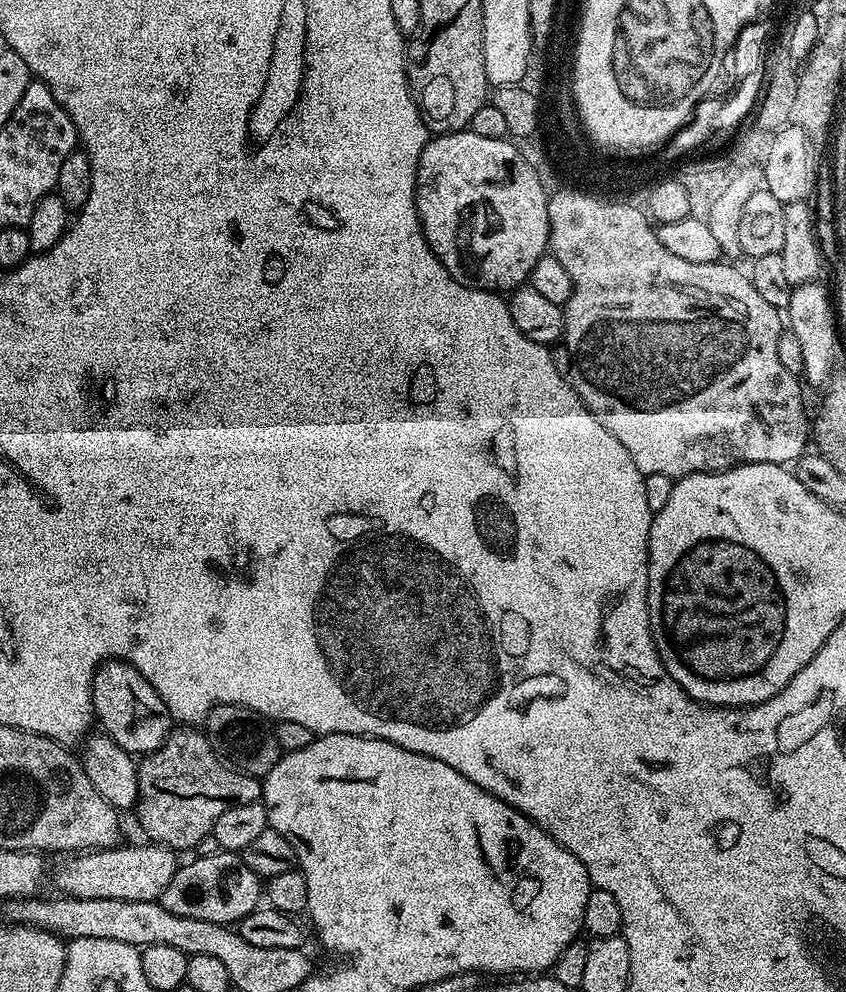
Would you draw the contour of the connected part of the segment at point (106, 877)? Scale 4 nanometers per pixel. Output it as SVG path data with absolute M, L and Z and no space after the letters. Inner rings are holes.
M143 842L144 844L132 844L129 846L129 848L124 848L125 846L117 846L114 848L101 848L99 850L88 850L85 851L83 854L77 855L75 858L77 860L72 860L69 862L69 864L64 864L61 866L60 869L56 872L56 884L58 887L60 887L59 891L64 894L71 894L75 898L118 898L119 900L155 900L159 901L160 895L163 894L163 892L166 890L166 886L170 886L170 878L174 878L174 874L176 873L176 869L178 867L178 859L176 860L177 853L173 851L173 849L168 848L165 846L165 844L157 844L155 842Z

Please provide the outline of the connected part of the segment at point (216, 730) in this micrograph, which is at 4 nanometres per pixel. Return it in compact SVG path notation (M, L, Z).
M215 704L202 724L217 756L237 772L263 778L280 761L282 750L278 746L275 727L253 708L243 708L241 704Z

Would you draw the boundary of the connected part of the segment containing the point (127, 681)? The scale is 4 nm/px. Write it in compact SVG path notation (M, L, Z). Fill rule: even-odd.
M105 660L92 675L92 711L106 735L133 754L157 752L174 724L158 690L133 664L122 660Z

